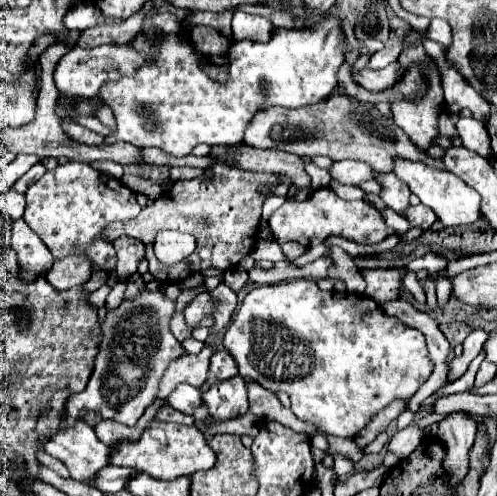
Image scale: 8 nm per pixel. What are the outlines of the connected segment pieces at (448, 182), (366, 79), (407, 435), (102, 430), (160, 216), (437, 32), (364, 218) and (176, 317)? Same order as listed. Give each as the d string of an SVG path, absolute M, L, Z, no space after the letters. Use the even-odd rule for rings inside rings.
M397 158L393 162L393 170L391 170L399 180L403 180L413 194L419 196L421 204L429 206L437 218L445 224L445 226L467 226L473 224L475 220L479 220L481 212L479 212L479 194L469 188L461 178L457 178L455 174L443 170L443 168L433 168L433 166L425 166L425 162L413 162L407 158Z
M393 62L393 64L389 64L387 68L383 68L383 70L369 70L369 68L365 68L361 74L351 74L353 76L353 80L359 84L359 86L363 86L365 90L369 90L369 92L381 92L381 90L389 90L389 88L393 88L395 84L399 84L401 80L403 80L403 74L401 74L401 64L399 62Z
M409 424L407 428L399 430L391 442L387 444L387 450L393 452L393 456L397 456L399 460L407 458L415 448L417 444L423 440L423 432L419 428L415 428L415 424Z
M159 400L159 402L151 404L151 406L145 410L145 416L143 416L133 428L129 428L129 426L125 426L125 424L119 424L119 422L113 422L113 420L105 420L105 422L99 422L99 424L97 424L95 434L97 434L97 438L103 440L105 444L117 444L117 442L121 442L121 440L125 440L125 438L137 440L139 434L145 430L147 422L149 422L151 418L155 418L157 410L159 410L163 404L167 404L167 402L165 402L165 400Z
M221 162L211 164L203 176L193 178L193 180L177 180L173 182L171 190L167 190L163 196L159 196L151 206L143 208L139 218L133 222L135 228L135 238L139 238L147 246L147 262L149 262L149 272L159 278L161 282L177 282L181 280L181 268L191 266L193 272L201 272L205 268L217 268L217 270L227 270L231 266L237 266L255 246L257 234L259 234L259 220L261 220L261 208L271 192L263 192L261 186L275 188L281 184L279 176L273 174L257 174L257 172L243 172L231 166L225 166ZM159 230L179 230L179 232L213 232L215 238L211 240L197 240L195 252L173 264L165 266L163 262L157 260L151 240ZM199 250L209 250L211 258L199 256Z
M431 20L429 24L429 30L427 30L427 36L435 42L439 42L441 46L449 46L451 44L451 28L445 20Z
M319 188L315 190L305 202L285 202L271 218L269 218L271 232L275 234L277 242L283 244L287 240L299 242L305 248L319 246L325 242L331 234L333 236L343 236L347 240L353 240L361 246L375 246L385 240L387 234L393 230L383 222L383 216L379 210L369 206L365 200L353 200L347 202L335 194L331 188Z
M175 312L175 314L173 314L173 318L171 318L171 332L173 332L173 336L175 336L179 342L191 338L191 332L193 332L193 330L187 328L187 324L183 322L181 312Z

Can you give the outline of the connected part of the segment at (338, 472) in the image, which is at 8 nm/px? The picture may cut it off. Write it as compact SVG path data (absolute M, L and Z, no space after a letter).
M331 454L331 456L333 456L335 480L337 480L341 475L349 474L349 472L355 468L355 464L353 464L351 458L347 458L347 456L343 456L343 454Z

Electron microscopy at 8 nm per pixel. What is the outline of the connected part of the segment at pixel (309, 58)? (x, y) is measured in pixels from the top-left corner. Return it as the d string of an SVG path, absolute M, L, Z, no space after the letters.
M329 12L329 18L321 22L321 26L313 26L313 30L285 30L277 28L275 36L267 44L257 42L233 42L229 50L229 78L227 82L219 84L211 78L207 78L205 72L199 68L199 58L191 44L181 44L179 30L181 22L171 14L153 14L143 22L143 30L161 30L165 34L165 42L159 50L151 50L153 62L139 68L133 78L121 78L117 82L107 82L101 88L101 98L107 106L111 106L115 120L117 120L117 134L115 140L123 140L123 124L127 132L127 140L133 146L143 142L145 146L155 142L161 142L161 150L177 156L187 156L197 144L239 144L243 142L243 130L247 122L253 118L257 110L269 108L269 106L283 106L283 108L299 108L309 106L315 102L321 102L331 96L333 88L337 86L337 72L341 64L345 62L343 54L343 40L345 34L341 30L341 18L337 12Z

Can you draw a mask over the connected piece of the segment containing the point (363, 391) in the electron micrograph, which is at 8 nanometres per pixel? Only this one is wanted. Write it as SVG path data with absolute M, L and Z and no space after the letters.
M283 280L283 282L277 282L277 284L269 284L269 286L257 286L253 288L245 298L243 302L237 306L237 310L233 312L233 320L231 320L231 326L227 328L225 336L223 336L223 346L227 348L227 352L235 358L237 366L239 366L239 374L245 378L245 380L255 380L259 382L263 388L271 390L271 392L287 392L289 398L291 398L291 410L297 418L301 418L303 422L311 424L317 428L319 434L325 434L325 436L339 436L339 438L355 438L375 416L377 412L381 412L385 406L389 406L393 400L401 398L401 400L409 400L419 388L421 384L431 376L433 372L433 364L429 360L429 354L427 354L427 346L425 346L425 336L415 330L415 328L409 328L405 324L401 324L399 320L395 318L389 318L381 306L377 306L371 298L367 298L365 294L349 294L349 292L335 292L335 290L329 290L329 292L323 292L315 280Z

